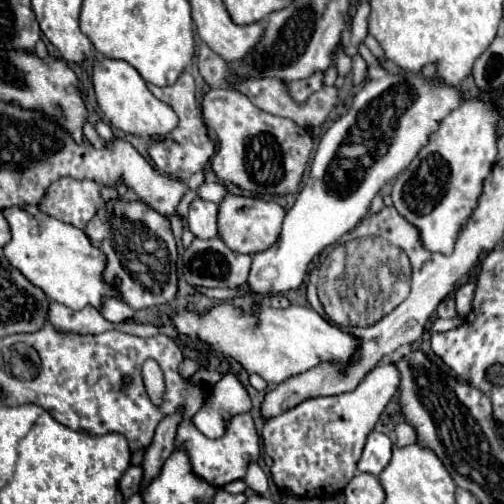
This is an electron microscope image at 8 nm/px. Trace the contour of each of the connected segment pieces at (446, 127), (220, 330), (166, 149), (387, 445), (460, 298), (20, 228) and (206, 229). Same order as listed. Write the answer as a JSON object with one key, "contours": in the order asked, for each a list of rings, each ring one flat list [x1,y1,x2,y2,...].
{"contours":[[[472,98,450,112,440,128,430,134,428,146,412,160,412,164,394,180,394,208,420,230,422,244,432,252,452,252,454,240,468,216,476,208,482,182,496,162,496,128,500,114,496,104]],[[220,304,202,316,196,316,192,312,178,312,172,314,172,320,180,334,198,338,212,350,232,356,248,372,256,372,266,382,274,384,302,374,320,362,338,362,348,366,352,362,352,356,356,356,356,336,336,328,336,324,326,322,316,310,308,306,290,306,286,310,262,306,260,314,254,316,250,312,242,314,230,304]],[[184,70,172,86,154,86,154,84,148,84,148,88,150,88,150,92,158,100,166,102,178,114,178,126,168,136,156,136,156,138,148,140,148,144,146,144,148,156,150,156,152,164,162,174,172,176,172,178,180,178,180,180,188,180,194,172,202,170,210,162,210,158,214,156,214,150,216,150,214,140,210,138,208,128,204,124,204,116,200,112,200,106,196,102,194,78,192,78,190,72]],[[372,432,366,440,362,458,358,462,360,472,368,472,378,476,390,462,392,458,392,438,382,434,382,432]],[[476,278,466,282,456,290,456,310,460,318,466,318,468,312,472,310,472,300,474,300,474,290,476,290]],[[38,206,6,208,2,214,12,232,12,240,4,246,6,258,32,284,42,288,50,300,56,300,72,310,80,310,86,304,100,310,104,298,120,298,120,292,116,292,116,280,112,284,104,280,104,252,100,252,100,248,96,248,82,230,42,214]],[[194,198,188,212,188,226,196,238,210,240,218,236,218,206,214,202,206,202]]]}

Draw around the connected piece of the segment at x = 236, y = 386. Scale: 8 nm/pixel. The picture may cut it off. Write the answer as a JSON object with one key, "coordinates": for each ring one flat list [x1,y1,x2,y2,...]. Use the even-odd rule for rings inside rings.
{"coordinates":[[226,372,210,388,208,400,204,400,204,408,196,412,192,424,204,436,220,438,224,436,224,428,228,428,228,420,232,420,232,416,248,412,250,406,250,396,238,374]]}

